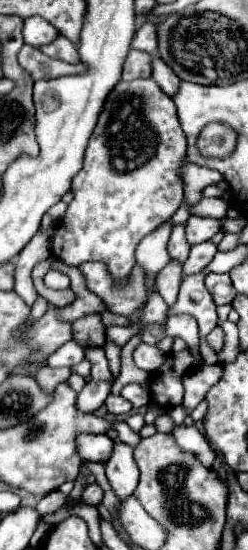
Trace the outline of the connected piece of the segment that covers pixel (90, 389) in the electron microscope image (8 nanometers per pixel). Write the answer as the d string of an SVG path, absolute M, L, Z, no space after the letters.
M89 348L85 358L91 362L91 380L79 392L76 405L82 412L92 413L98 409L109 396L113 376L107 368L107 358L103 348Z

